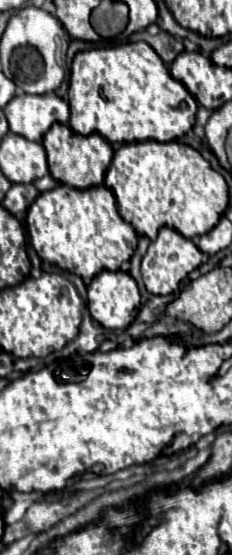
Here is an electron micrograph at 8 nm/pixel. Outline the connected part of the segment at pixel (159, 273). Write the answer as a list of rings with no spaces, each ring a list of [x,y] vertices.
[[[164,227],[158,237],[150,243],[148,253],[142,259],[142,277],[144,277],[144,285],[150,293],[154,295],[168,295],[178,291],[182,279],[194,271],[198,265],[202,263],[202,251],[186,237],[182,237],[180,233],[176,233],[174,229]]]

